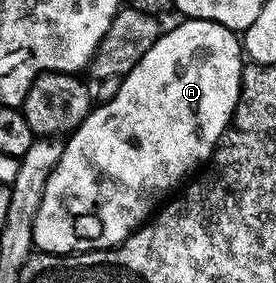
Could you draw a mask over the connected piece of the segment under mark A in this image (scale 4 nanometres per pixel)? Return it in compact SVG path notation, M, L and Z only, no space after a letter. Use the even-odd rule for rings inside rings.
M184 17L179 21L183 22L177 23L172 30L164 29L152 47L137 60L136 66L122 77L117 94L108 102L92 108L85 116L83 123L76 130L72 130L69 137L63 142L61 160L57 160L57 168L53 168L45 184L45 192L41 196L41 204L33 220L33 246L36 251L44 254L84 254L90 250L109 250L119 246L139 229L144 220L150 219L156 213L160 203L172 193L170 190L186 174L193 173L194 175L215 153L219 139L223 137L223 133L231 124L231 118L235 115L235 105L239 99L239 85L245 65L245 58L241 53L241 38L236 31L225 28L213 20Z

